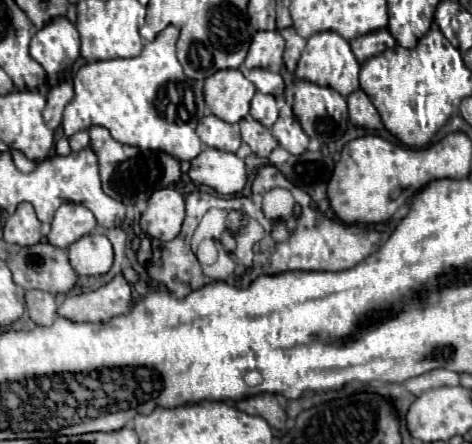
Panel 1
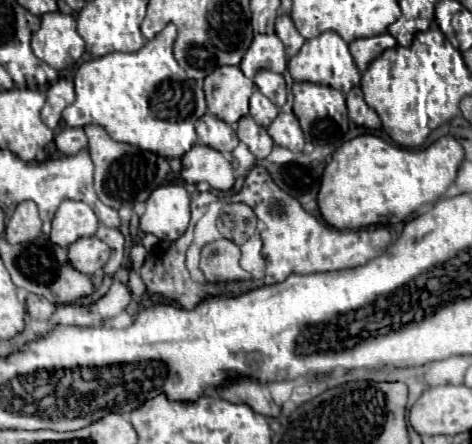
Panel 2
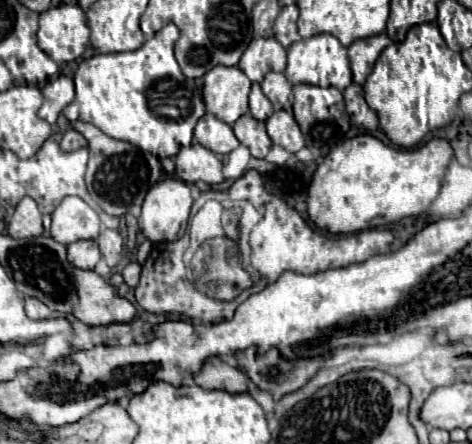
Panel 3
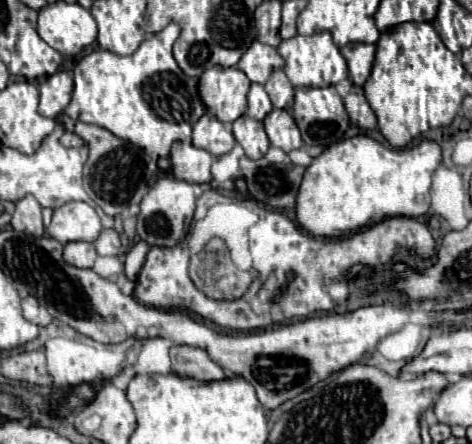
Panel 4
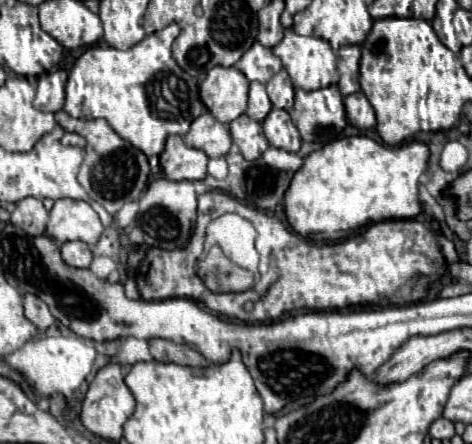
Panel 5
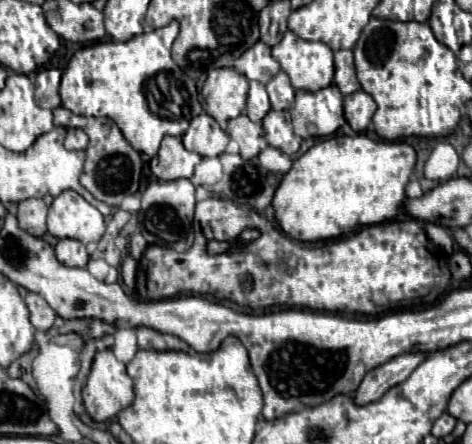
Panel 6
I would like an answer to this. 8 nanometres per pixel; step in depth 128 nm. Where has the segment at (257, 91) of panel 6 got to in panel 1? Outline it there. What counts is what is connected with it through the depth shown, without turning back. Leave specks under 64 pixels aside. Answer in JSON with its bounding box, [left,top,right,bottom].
[250,92,278,128]

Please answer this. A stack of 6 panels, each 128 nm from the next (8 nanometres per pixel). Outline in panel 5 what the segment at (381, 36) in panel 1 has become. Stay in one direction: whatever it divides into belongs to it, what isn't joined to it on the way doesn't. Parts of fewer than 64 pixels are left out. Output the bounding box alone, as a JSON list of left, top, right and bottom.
[336,46,360,96]

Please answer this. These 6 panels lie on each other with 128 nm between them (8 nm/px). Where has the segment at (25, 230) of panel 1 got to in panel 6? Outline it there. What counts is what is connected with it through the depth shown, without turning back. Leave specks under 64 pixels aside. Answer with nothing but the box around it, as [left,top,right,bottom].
[18,198,48,238]

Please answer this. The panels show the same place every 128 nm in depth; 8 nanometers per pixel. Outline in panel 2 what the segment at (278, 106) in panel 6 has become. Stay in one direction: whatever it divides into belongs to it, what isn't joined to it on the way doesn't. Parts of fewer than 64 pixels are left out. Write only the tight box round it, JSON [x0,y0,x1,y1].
[254,70,288,106]

